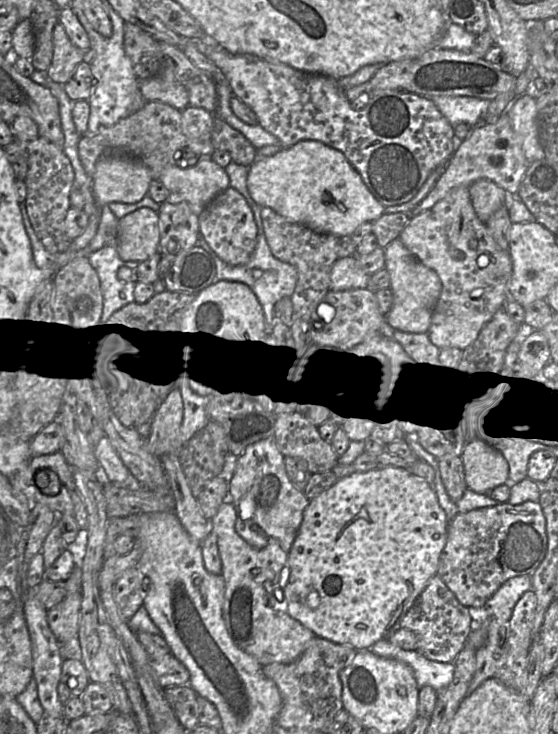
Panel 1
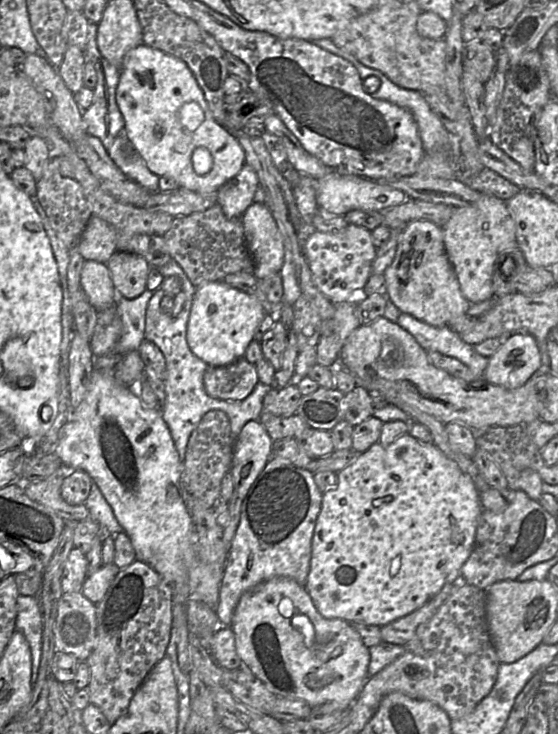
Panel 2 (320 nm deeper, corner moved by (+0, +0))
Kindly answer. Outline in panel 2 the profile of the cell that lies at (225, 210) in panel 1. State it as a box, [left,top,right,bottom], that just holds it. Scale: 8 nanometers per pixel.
[216,164,259,218]

